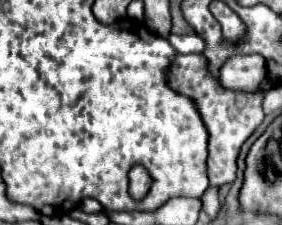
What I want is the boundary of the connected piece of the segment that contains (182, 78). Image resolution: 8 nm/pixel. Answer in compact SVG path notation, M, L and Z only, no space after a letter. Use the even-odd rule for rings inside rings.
M202 54L176 56L170 64L170 70L168 70L168 86L174 92L190 98L196 104L196 108L202 116L202 122L208 130L208 178L210 178L210 186L222 186L226 182L232 182L236 176L236 158L238 158L240 146L264 120L264 112L260 106L262 96L224 90L220 86L220 82L206 72L206 60Z

